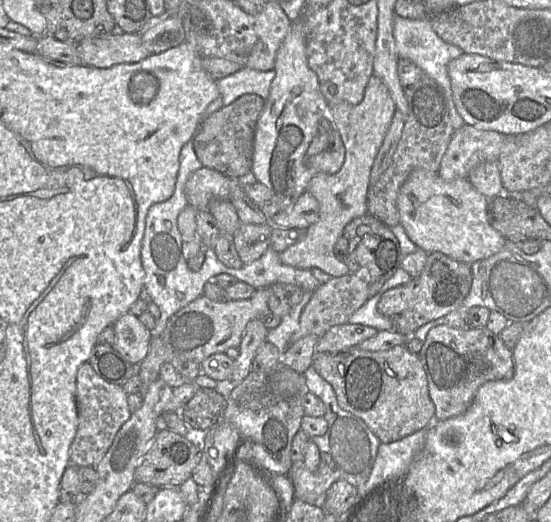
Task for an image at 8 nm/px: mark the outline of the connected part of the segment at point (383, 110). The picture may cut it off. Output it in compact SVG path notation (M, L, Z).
M372 75L359 104L339 103L330 105L334 125L345 148L344 162L333 174L318 172L310 180L307 192L318 201L319 219L307 228L305 236L279 254L283 264L300 269L316 267L332 277L349 273L349 268L334 254L334 247L345 226L353 219L367 213L367 192L370 172L396 107L387 86Z

